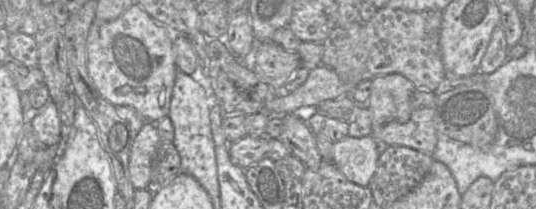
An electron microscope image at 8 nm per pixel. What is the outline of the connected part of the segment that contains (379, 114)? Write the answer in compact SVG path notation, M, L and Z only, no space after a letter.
M401 74L380 75L372 79L367 108L372 115L372 131L392 121L405 123L410 118L410 100L416 90Z

